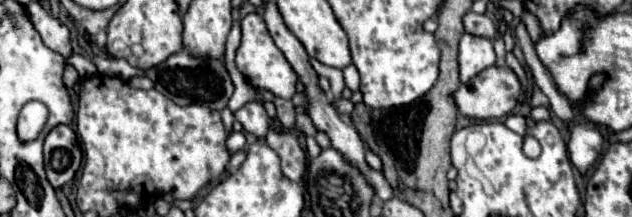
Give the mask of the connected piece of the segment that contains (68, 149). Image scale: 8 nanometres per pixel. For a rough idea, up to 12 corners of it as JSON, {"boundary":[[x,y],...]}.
{"boundary":[[65,124],[47,134],[47,178],[59,188],[75,178],[83,158]]}

